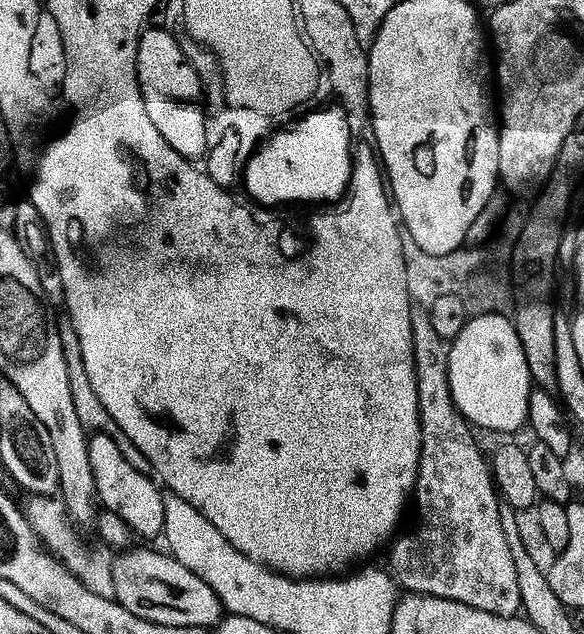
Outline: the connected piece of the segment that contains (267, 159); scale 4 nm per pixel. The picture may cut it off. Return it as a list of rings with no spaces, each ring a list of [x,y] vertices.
[[[332,105],[274,131],[250,154],[241,182],[254,203],[265,208],[277,208],[289,202],[325,204],[321,202],[344,195],[350,185],[351,126],[346,109]]]

